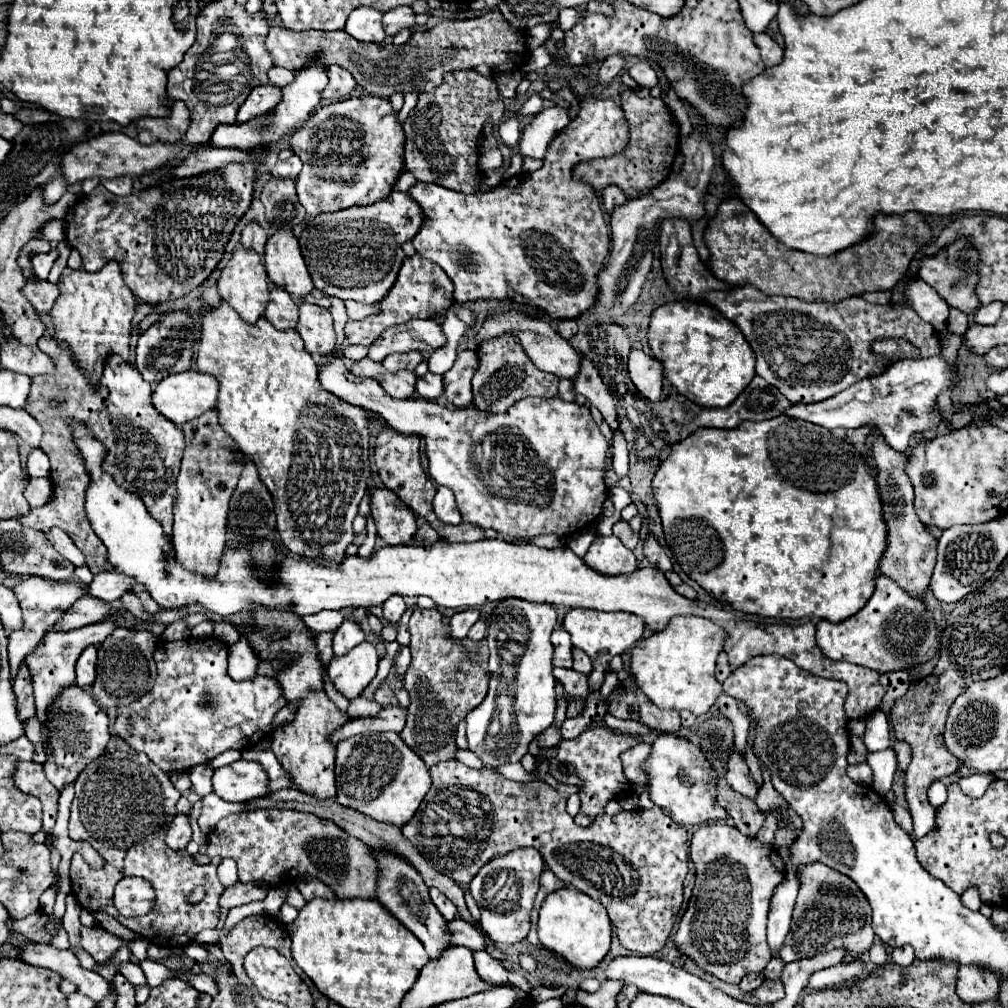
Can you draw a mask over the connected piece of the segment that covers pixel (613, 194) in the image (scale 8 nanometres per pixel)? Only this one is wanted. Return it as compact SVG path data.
M606 187L604 191L602 191L602 203L604 203L604 207L606 207L606 211L608 213L612 213L612 209L616 207L616 205L622 205L622 203L626 203L626 195L622 193L622 189L620 187Z

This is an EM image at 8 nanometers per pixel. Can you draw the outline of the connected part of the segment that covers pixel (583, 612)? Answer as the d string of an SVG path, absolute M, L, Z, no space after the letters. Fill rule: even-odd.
M572 609L564 617L564 629L572 637L572 645L582 649L594 665L594 671L588 677L590 691L598 691L602 687L604 675L608 671L608 663L614 655L622 655L624 651L632 649L636 641L640 641L644 633L644 621L632 613L604 613L604 611L590 611L590 609Z

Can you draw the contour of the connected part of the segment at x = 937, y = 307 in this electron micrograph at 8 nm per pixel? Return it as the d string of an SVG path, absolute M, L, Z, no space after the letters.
M918 277L910 279L908 291L906 291L906 301L912 305L912 309L926 321L932 323L932 327L938 333L946 331L946 321L948 321L948 303L924 281Z

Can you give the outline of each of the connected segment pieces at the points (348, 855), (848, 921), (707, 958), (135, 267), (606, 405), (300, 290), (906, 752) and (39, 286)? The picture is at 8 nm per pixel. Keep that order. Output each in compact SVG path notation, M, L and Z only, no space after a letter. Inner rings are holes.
M256 809L250 813L228 815L222 819L212 835L208 835L208 855L230 857L238 863L238 879L248 883L266 883L266 885L282 885L294 883L302 875L316 877L324 885L328 885L338 899L374 899L376 897L376 859L372 857L372 849L360 839L352 837L336 823L328 819L318 819L300 811L282 811L282 809Z
M812 863L800 869L800 891L794 905L794 919L784 939L784 945L778 949L782 961L792 963L804 957L814 957L818 953L832 951L836 947L846 947L848 953L860 957L870 949L874 941L870 905L860 887L846 875L822 865ZM826 885L826 887L824 887Z
M714 823L692 835L690 859L696 869L696 885L674 943L720 981L736 985L746 973L762 973L770 957L766 941L768 905L786 871L782 857L772 845L746 837L736 827Z
M230 163L216 169L214 173L170 179L126 197L118 197L106 187L98 185L90 195L84 195L68 209L64 217L64 239L82 255L82 269L86 263L88 273L94 273L108 261L116 261L120 265L124 283L128 285L132 295L144 303L164 303L184 297L186 293L202 285L218 267L236 223L250 209L258 173L260 169L256 165ZM152 191L160 191L160 197L152 197Z
M582 357L582 365L580 365L580 373L574 379L574 393L584 395L604 417L604 421L610 425L612 431L618 431L618 415L616 415L616 405L614 405L614 397L608 389L608 385L600 379L598 371L594 369L592 361Z
M284 229L268 239L264 265L270 283L284 289L294 301L302 301L314 291L298 239L292 231Z
M896 741L894 743L894 751L898 755L898 769L904 773L906 767L910 765L910 759L912 759L912 753L910 753L910 745L902 743L902 741Z
M36 279L36 281L26 281L26 287L22 292L37 312L48 313L52 309L52 305L56 303L60 289L56 285L52 285L50 281L40 281L40 279Z

